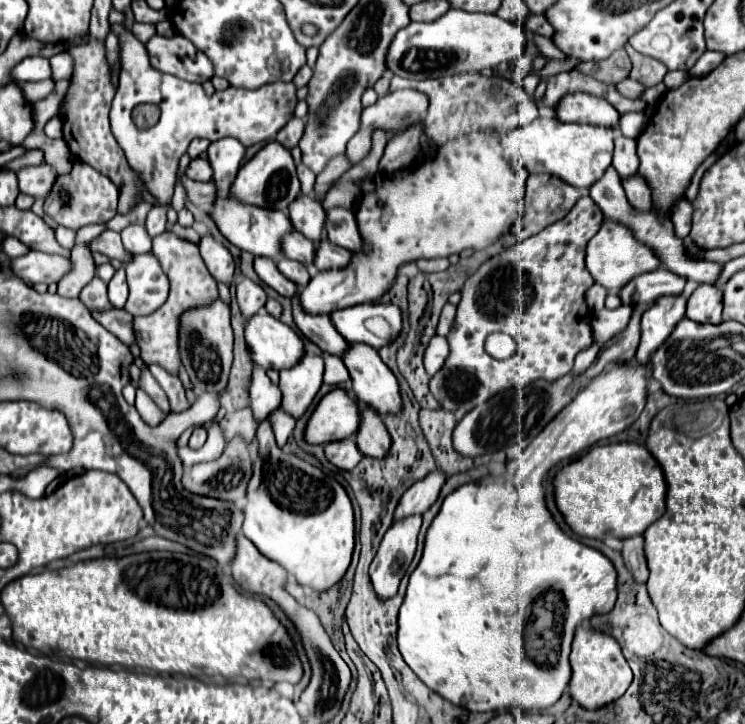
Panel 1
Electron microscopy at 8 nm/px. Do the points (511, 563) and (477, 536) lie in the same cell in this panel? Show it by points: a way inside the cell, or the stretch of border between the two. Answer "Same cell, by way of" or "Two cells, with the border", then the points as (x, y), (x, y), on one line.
Same cell, by way of (494, 552)

